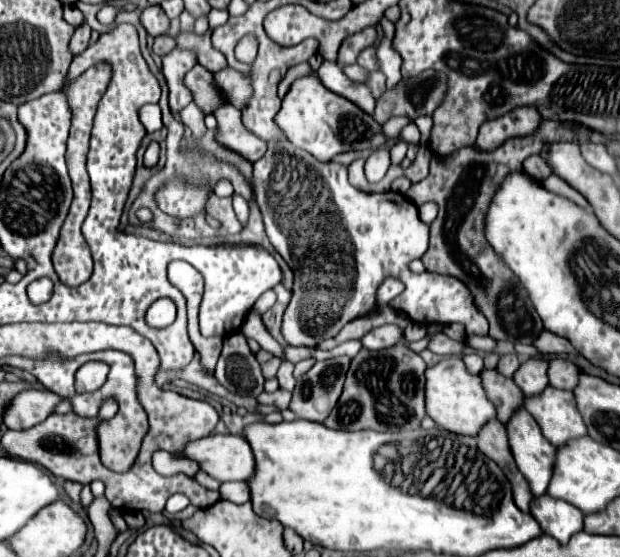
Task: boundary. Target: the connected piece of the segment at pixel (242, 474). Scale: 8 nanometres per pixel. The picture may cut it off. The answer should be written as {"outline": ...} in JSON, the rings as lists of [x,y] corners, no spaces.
{"outline":[[[209,435],[187,443],[183,457],[195,459],[199,467],[217,481],[249,481],[255,475],[255,457],[243,435]]]}

